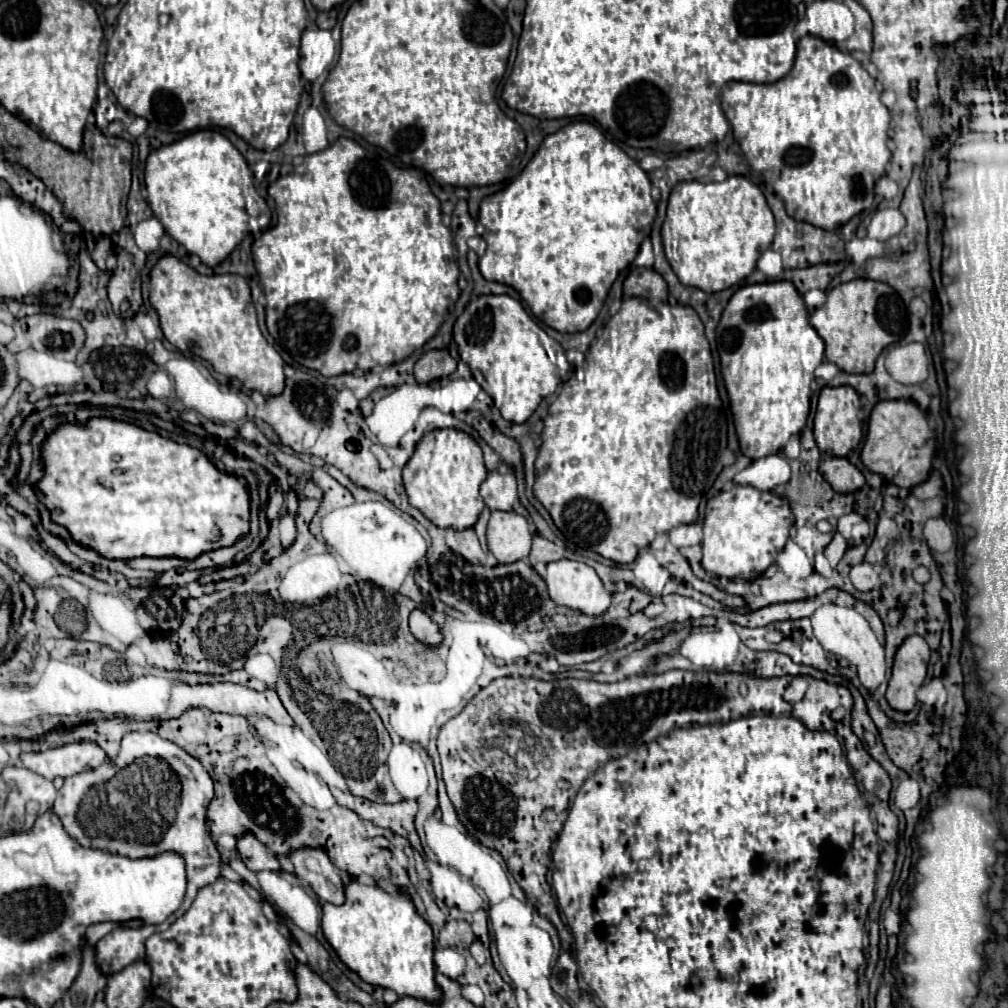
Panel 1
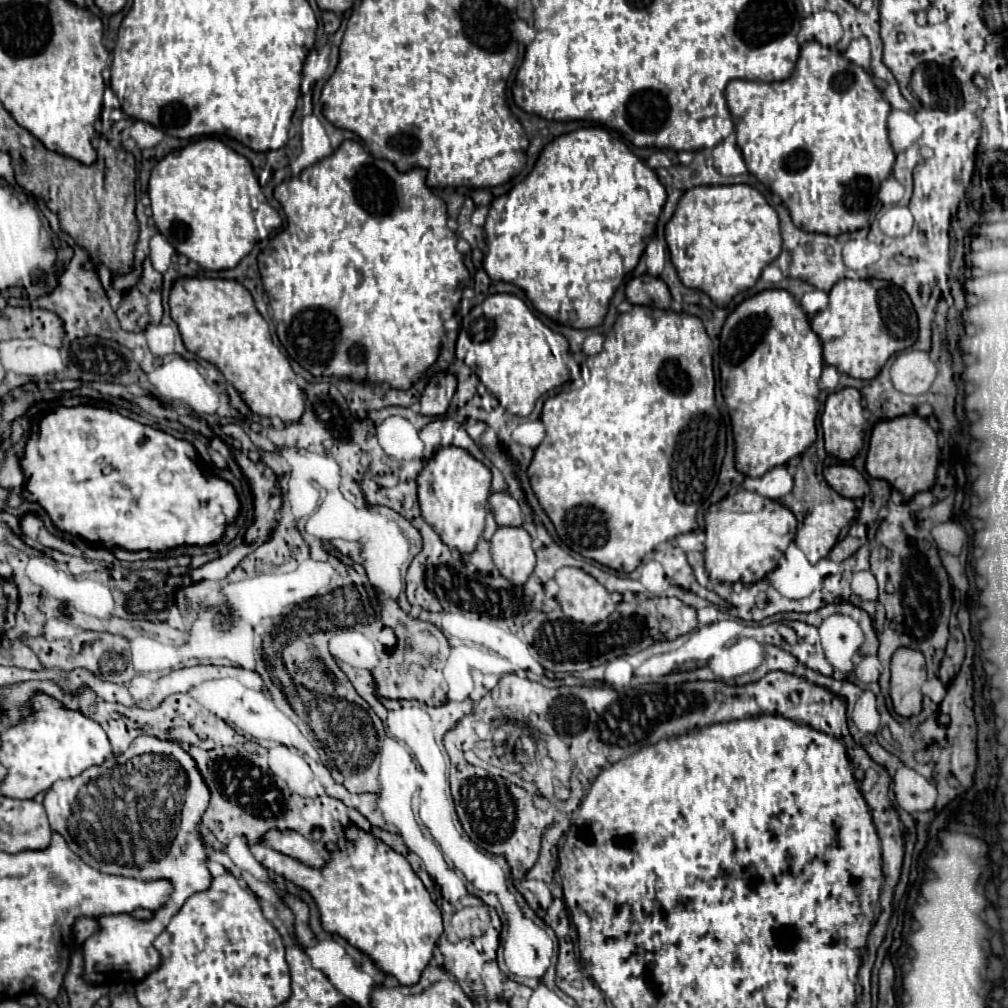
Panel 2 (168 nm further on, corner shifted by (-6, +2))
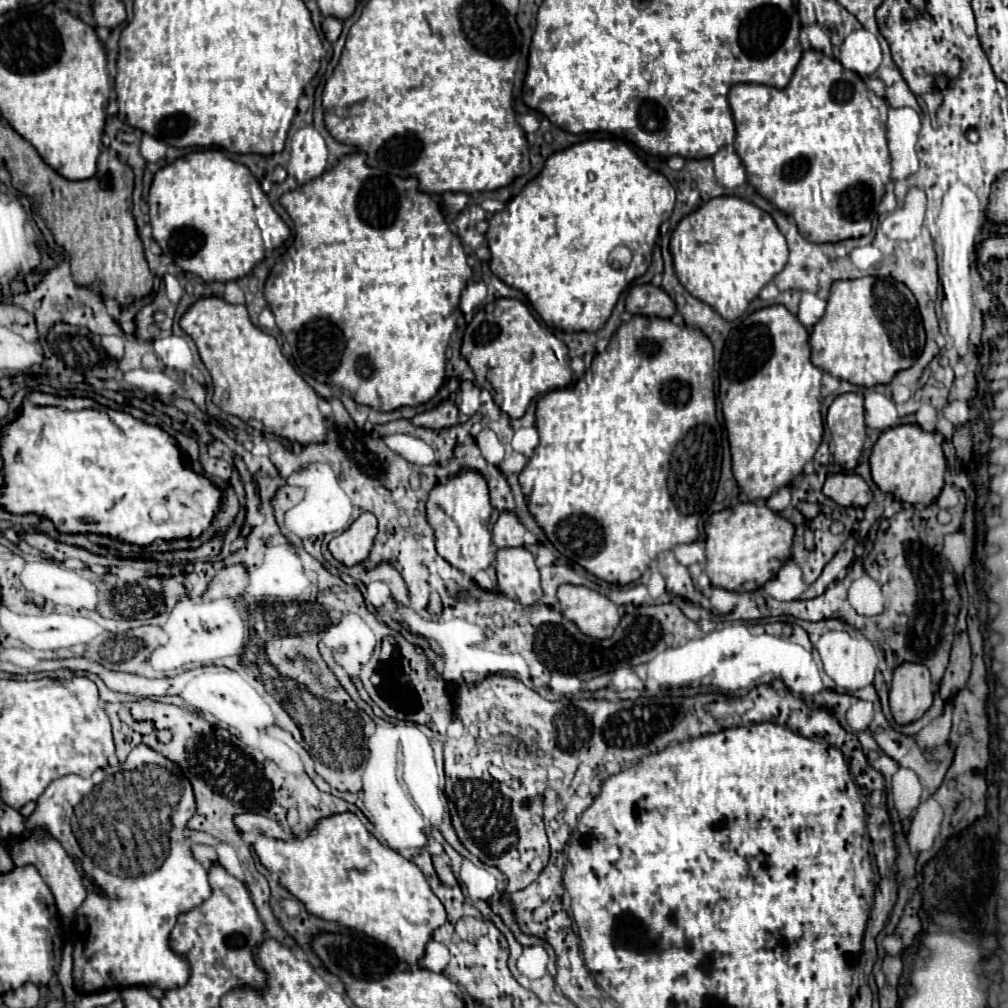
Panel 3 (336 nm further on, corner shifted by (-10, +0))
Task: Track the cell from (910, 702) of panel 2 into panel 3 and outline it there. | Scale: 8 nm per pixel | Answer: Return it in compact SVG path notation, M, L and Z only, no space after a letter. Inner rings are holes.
M902 663L890 687L890 711L896 723L918 721L932 705L932 681L926 665Z

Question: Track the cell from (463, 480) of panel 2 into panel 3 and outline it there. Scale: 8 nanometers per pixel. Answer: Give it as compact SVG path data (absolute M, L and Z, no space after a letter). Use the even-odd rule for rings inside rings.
M462 471L446 485L436 485L430 491L426 511L428 523L436 533L436 549L452 567L460 569L468 577L474 577L478 571L492 565L496 557L496 551L492 549L492 535L488 529L492 505L488 485L478 471Z

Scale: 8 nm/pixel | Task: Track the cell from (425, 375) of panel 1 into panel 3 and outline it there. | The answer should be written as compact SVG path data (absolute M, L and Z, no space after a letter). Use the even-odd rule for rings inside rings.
M442 401L438 407L420 413L412 419L412 423L416 427L428 427L428 429L448 429L450 425L458 425L458 409L454 407L454 403Z

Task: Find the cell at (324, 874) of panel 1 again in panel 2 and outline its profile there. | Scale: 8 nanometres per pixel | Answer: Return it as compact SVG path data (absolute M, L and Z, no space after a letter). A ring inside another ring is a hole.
M272 829L264 835L262 839L268 847L272 847L274 851L280 851L292 859L298 859L302 861L304 865L308 867L314 867L314 869L322 869L326 865L326 859L322 857L322 853L314 847L312 841L308 841L306 837L302 837L300 833L296 831L278 831L278 829Z

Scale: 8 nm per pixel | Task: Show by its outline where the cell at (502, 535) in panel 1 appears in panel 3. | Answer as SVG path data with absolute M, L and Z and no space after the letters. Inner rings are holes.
M498 549L496 553L498 589L520 605L534 605L542 597L540 573L528 549Z

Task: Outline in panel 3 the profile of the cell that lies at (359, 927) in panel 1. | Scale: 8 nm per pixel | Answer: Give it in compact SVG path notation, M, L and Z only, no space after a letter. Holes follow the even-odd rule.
M354 813L322 817L304 837L290 841L256 835L254 851L312 915L364 931L390 945L408 965L418 963L434 929L446 921L444 905L432 893L424 873L394 849L382 847Z

